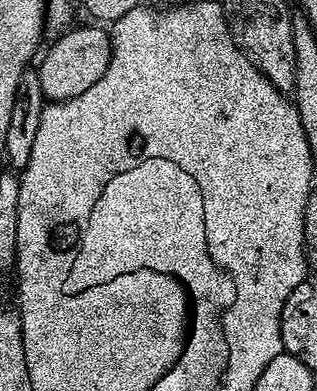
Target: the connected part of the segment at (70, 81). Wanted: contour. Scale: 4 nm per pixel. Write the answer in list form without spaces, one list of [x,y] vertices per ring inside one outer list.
[[[93,26],[97,28],[77,28],[70,27],[68,30],[60,33],[57,40],[49,49],[44,49],[39,63],[36,65],[36,72],[39,74],[39,86],[43,86],[43,94],[46,101],[60,102],[70,100],[95,86],[103,74],[107,74],[107,66],[113,57],[113,41],[110,33],[105,32],[104,27]]]

